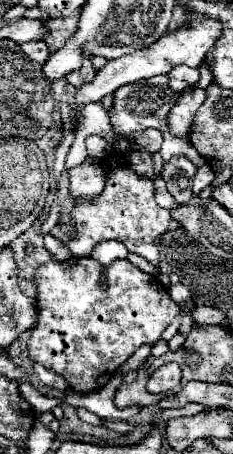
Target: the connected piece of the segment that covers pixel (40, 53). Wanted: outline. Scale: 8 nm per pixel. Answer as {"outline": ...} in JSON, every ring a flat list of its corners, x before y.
{"outline":[[43,40,25,42,21,44,21,50,23,50,31,60,35,60,35,62,39,62,39,64,45,64,47,58,49,58,49,49]]}

